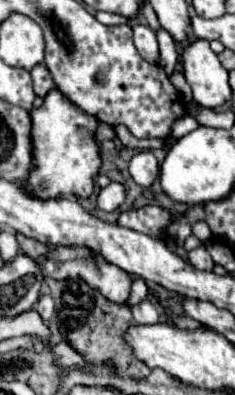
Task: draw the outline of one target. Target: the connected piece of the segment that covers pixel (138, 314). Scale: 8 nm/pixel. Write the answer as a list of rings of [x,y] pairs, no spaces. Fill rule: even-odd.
[[[143,301],[135,307],[131,307],[131,313],[133,313],[133,319],[137,325],[151,325],[151,323],[159,323],[159,313],[157,309],[151,305],[151,301]]]

